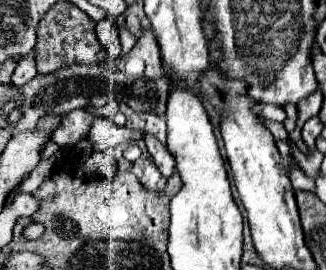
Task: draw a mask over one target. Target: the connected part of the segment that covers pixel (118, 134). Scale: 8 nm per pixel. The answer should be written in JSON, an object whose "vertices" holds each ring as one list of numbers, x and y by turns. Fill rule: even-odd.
{"vertices":[[96,116,88,134,88,140,92,142,94,150,106,150,106,148,114,148,118,144,129,140,143,139,144,134,138,130,126,127,116,126,110,118,104,116]]}

